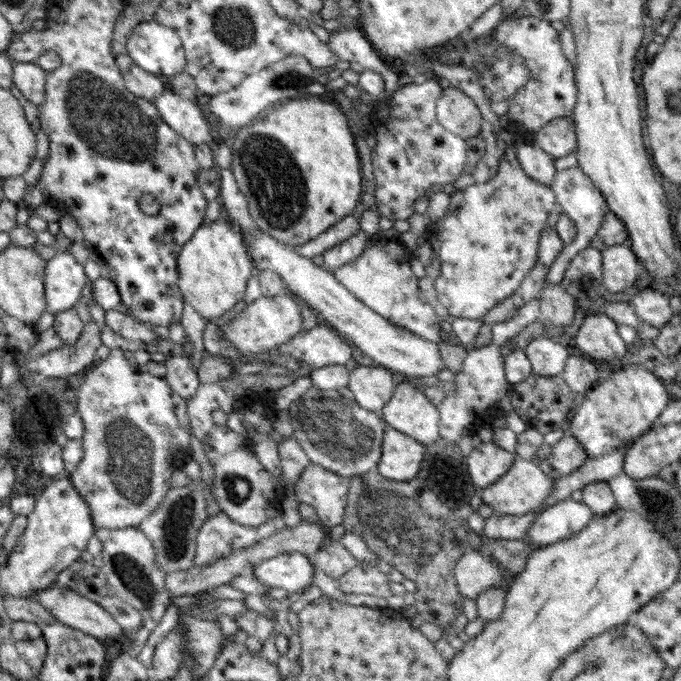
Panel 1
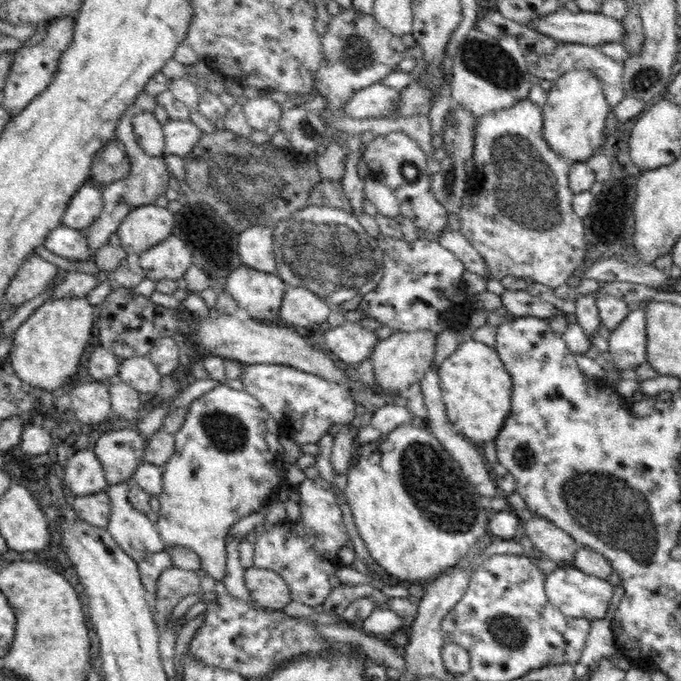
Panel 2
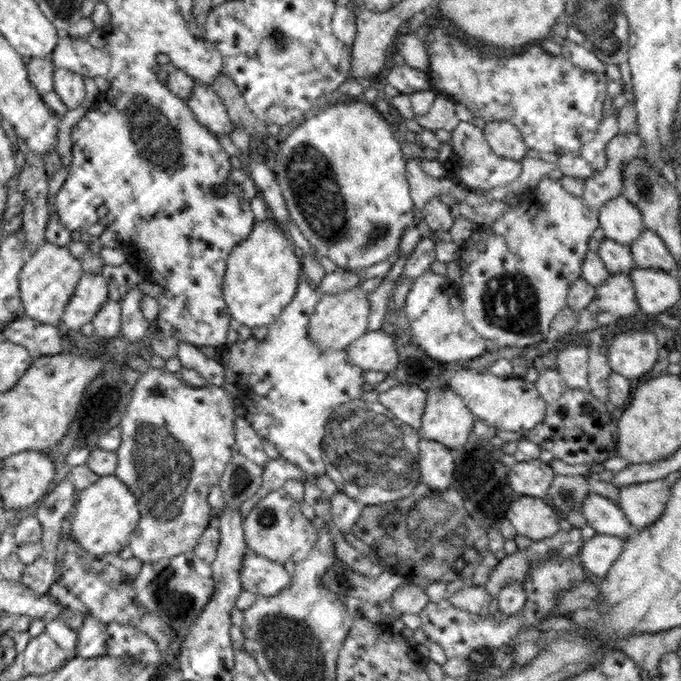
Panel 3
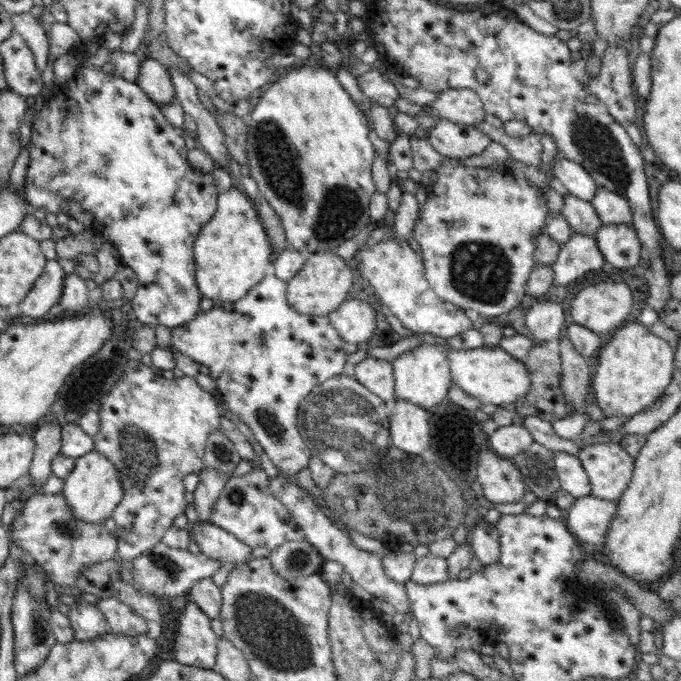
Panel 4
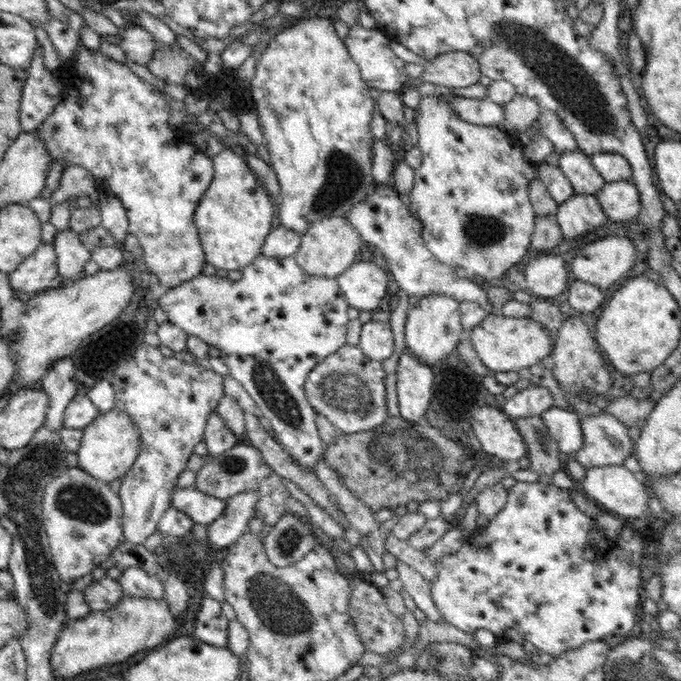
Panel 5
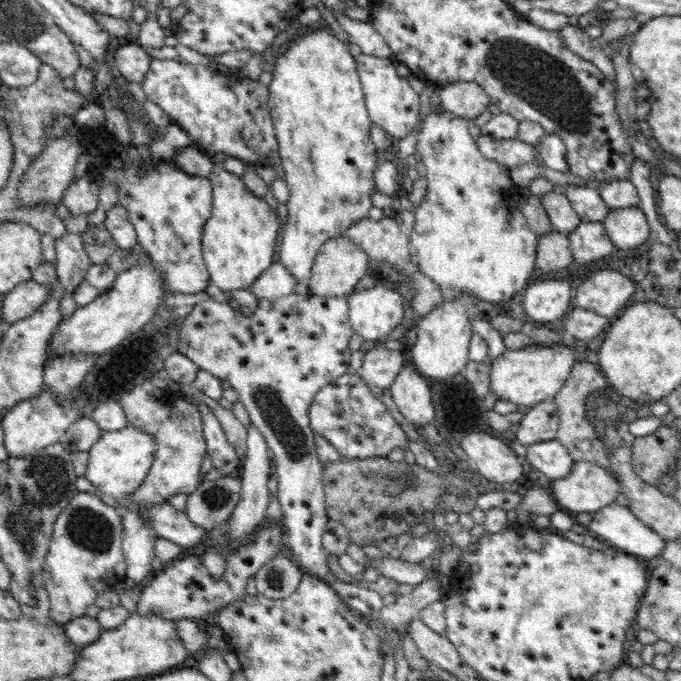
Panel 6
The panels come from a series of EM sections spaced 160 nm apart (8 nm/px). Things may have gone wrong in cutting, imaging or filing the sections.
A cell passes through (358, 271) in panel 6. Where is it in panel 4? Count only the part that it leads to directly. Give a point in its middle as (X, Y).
(325, 283)

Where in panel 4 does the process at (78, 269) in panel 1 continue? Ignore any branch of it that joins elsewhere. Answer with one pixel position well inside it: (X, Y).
(46, 294)

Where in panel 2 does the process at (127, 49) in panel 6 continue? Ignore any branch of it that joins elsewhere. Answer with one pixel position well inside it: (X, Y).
(558, 545)

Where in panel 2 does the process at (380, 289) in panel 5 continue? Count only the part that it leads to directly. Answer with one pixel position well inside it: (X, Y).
(349, 341)

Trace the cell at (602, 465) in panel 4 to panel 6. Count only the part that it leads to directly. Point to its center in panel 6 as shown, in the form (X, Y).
(587, 489)

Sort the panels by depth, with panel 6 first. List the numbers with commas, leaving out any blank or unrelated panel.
6, 5, 4, 3, 2, 1

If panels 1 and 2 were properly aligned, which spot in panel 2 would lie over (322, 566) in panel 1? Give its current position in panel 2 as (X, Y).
(315, 116)

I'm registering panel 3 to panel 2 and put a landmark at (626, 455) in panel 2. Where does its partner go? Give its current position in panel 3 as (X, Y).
(124, 186)

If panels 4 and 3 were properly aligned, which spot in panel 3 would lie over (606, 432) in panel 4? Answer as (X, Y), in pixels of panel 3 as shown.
(635, 468)

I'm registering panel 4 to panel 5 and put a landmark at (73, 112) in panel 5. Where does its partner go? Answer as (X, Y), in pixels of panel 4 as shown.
(77, 138)

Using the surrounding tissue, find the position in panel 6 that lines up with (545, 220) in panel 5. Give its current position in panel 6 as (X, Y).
(547, 255)

